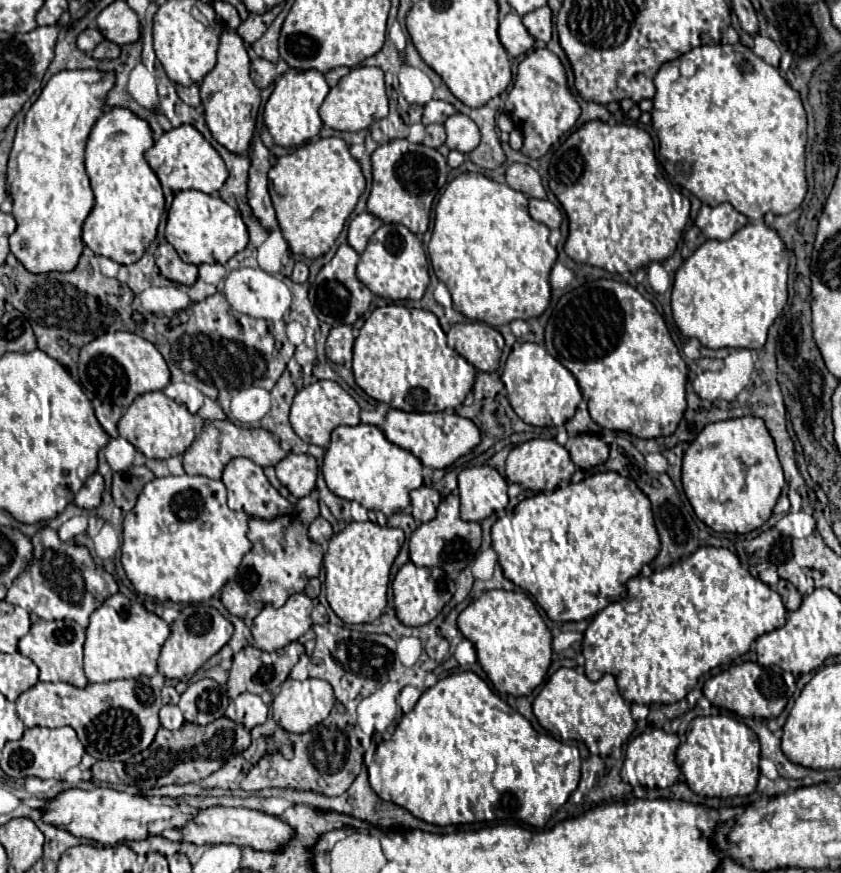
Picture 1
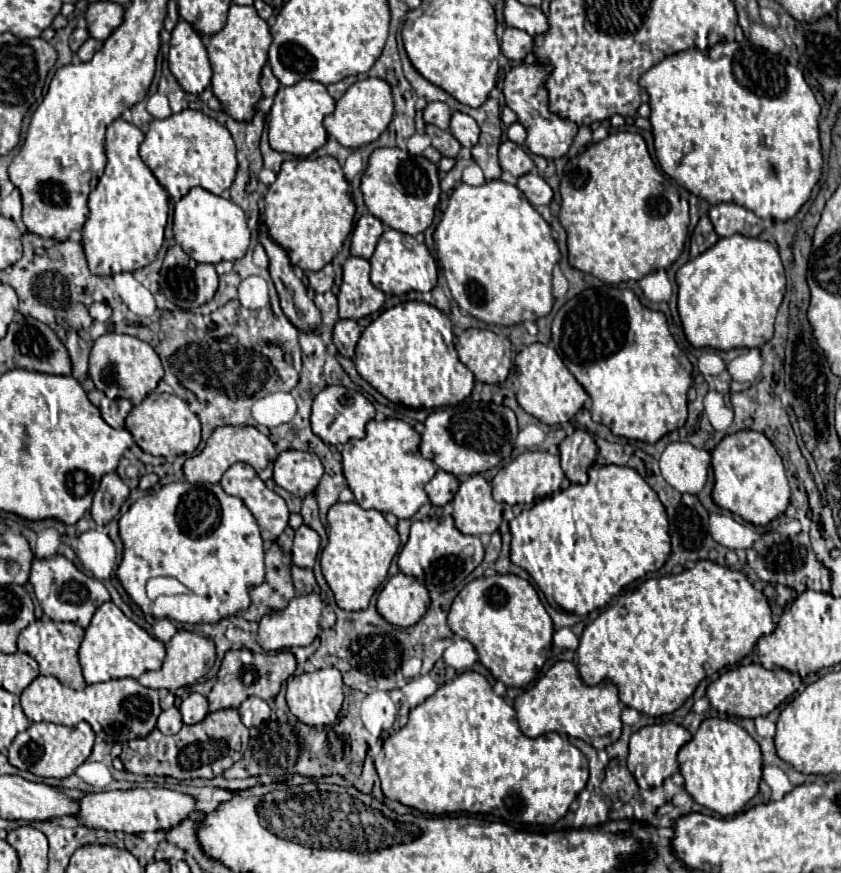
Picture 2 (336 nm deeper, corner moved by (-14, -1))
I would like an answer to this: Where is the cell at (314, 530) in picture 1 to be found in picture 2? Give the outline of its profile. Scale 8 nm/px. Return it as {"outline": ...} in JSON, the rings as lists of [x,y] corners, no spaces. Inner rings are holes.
{"outline":[[[299,526],[295,530],[295,540],[291,548],[291,564],[299,568],[313,568],[319,552],[319,536],[309,526]]]}

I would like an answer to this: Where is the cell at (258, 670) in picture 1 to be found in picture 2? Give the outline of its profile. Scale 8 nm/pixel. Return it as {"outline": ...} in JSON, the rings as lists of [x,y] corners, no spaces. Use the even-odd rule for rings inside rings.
{"outline":[[[247,648],[229,650],[217,672],[217,682],[207,694],[209,712],[223,708],[239,708],[239,704],[249,696],[259,696],[261,700],[271,700],[279,694],[281,684],[295,672],[297,662],[291,652],[273,652],[273,654],[255,654]]]}

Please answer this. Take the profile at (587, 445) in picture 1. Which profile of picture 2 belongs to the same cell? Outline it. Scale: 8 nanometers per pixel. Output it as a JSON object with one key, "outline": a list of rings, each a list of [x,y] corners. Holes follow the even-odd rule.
{"outline":[[[575,430],[559,444],[559,456],[561,456],[561,468],[565,476],[573,484],[585,484],[587,470],[597,456],[597,444],[589,432]]]}

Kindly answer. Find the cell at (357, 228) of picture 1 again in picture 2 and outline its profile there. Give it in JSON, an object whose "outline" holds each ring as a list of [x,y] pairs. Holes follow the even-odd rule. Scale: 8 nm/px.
{"outline":[[[363,214],[351,232],[351,256],[369,260],[381,234],[383,234],[381,220],[371,214]]]}

